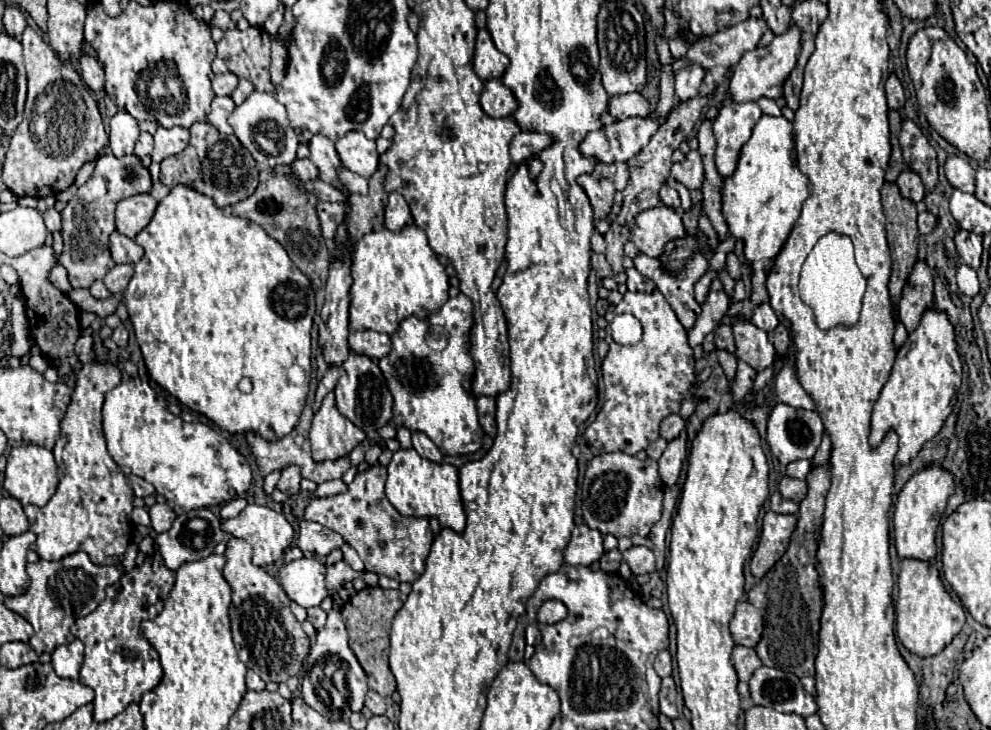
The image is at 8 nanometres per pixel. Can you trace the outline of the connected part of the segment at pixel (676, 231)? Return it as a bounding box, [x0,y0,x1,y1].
[631,206,685,258]

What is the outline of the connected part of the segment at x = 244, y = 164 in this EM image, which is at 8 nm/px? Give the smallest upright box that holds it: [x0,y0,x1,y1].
[161,122,259,208]

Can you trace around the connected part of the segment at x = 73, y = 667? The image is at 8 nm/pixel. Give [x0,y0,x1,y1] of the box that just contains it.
[51,640,83,680]

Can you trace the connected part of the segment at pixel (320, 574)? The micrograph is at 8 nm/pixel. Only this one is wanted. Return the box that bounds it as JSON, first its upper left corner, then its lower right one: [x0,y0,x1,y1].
[279,554,327,606]

